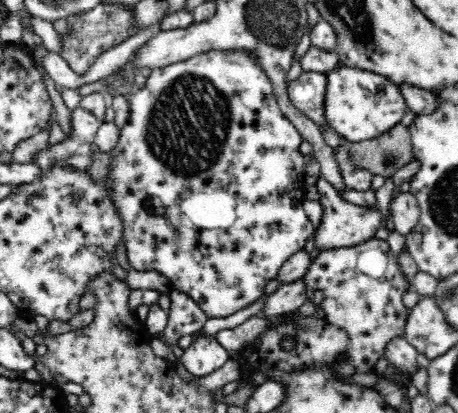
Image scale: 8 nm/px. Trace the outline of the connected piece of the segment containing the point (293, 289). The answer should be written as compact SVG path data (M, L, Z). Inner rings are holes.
M303 278L292 282L292 284L282 284L275 292L266 297L262 316L265 319L272 320L280 314L294 312L296 309L300 309L302 304L306 304L306 300Z

